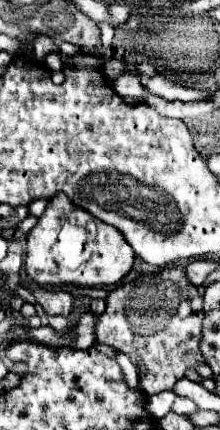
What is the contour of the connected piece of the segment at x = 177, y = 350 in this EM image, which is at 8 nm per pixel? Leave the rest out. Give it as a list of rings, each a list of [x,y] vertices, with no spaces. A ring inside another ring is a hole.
[[[167,267],[155,275],[141,275],[127,285],[119,285],[107,295],[107,309],[97,321],[97,339],[131,355],[131,361],[139,371],[139,387],[147,395],[155,395],[165,387],[173,387],[189,367],[193,369],[197,361],[203,361],[203,355],[199,353],[201,323],[203,297],[197,293],[197,287],[183,277],[183,267]]]

